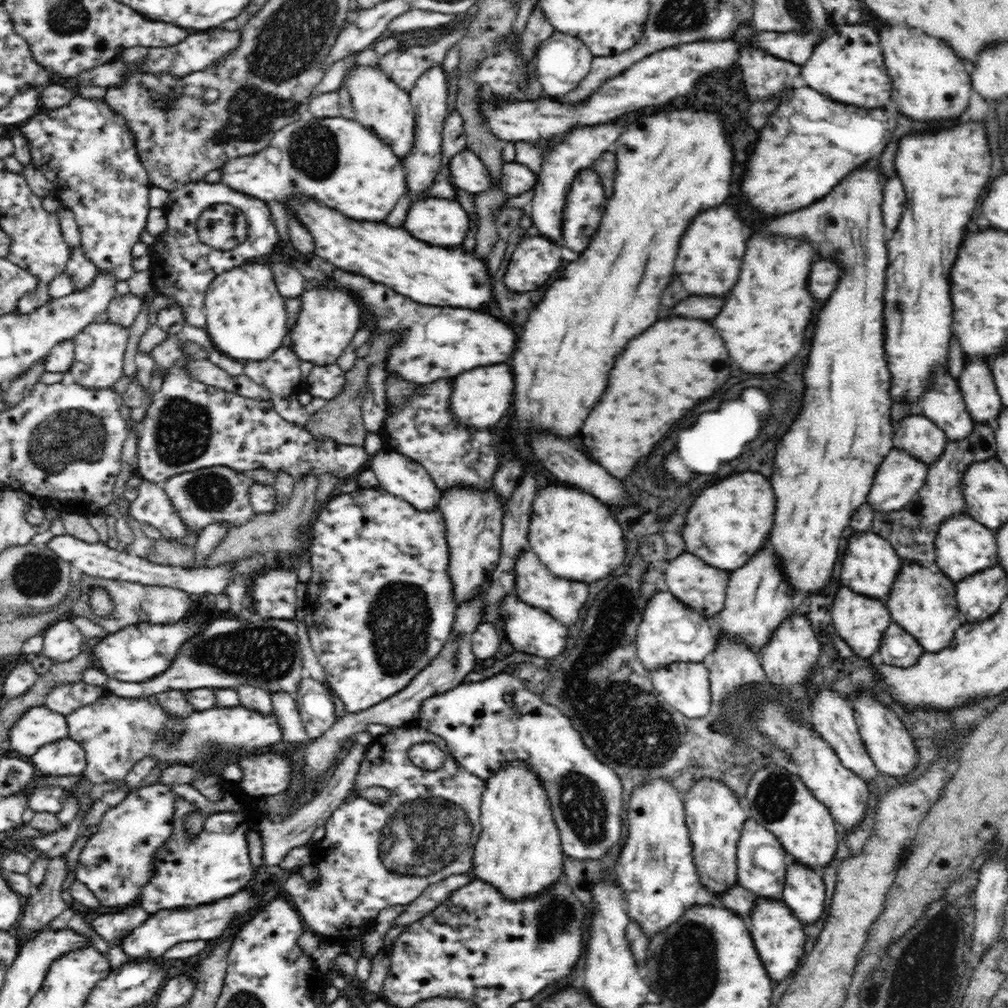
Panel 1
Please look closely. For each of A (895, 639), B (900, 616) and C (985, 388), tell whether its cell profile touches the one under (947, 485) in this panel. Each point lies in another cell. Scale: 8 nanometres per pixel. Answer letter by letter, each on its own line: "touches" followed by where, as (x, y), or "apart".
A: apart
B: touches (918, 563)
C: touches (984, 423)

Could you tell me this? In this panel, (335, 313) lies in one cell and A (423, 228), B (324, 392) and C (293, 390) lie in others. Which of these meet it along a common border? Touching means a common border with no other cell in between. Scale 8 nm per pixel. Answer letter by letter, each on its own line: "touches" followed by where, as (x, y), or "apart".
A: apart
B: touches (324, 365)
C: touches (295, 353)

